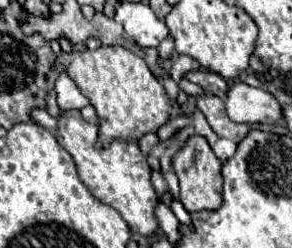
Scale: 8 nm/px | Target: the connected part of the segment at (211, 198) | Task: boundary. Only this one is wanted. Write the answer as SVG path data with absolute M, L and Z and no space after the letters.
M192 135L192 139L184 143L184 147L172 157L172 167L180 181L180 201L186 207L186 211L192 213L202 209L218 209L222 205L222 161L214 155L214 151L202 135Z

